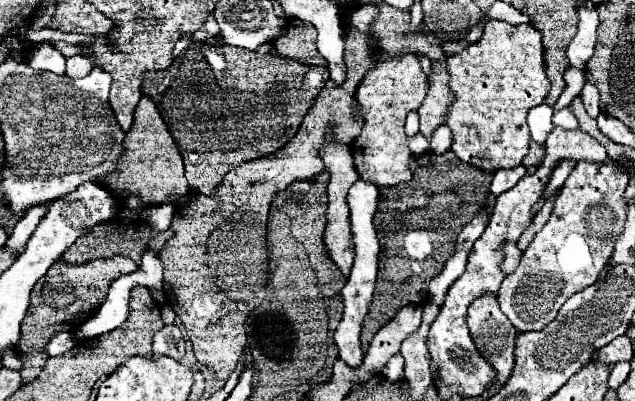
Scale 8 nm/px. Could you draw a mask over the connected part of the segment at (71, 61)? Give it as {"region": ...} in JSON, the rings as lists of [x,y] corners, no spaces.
{"region":[[[72,56],[72,58],[66,58],[66,74],[70,78],[82,78],[86,76],[88,72],[92,70],[92,60],[88,56]]]}

